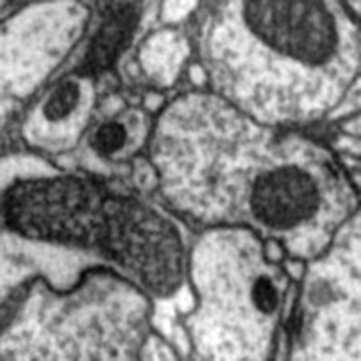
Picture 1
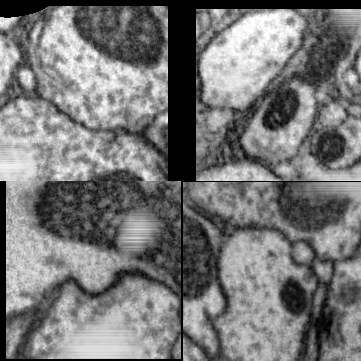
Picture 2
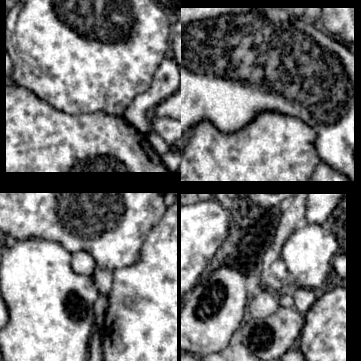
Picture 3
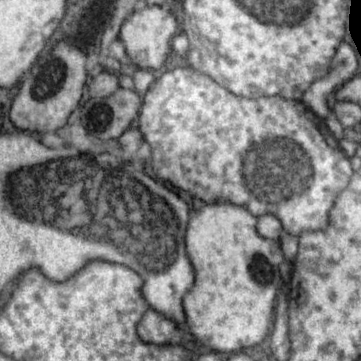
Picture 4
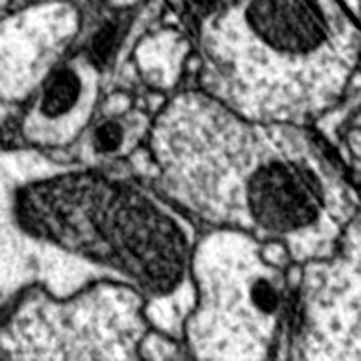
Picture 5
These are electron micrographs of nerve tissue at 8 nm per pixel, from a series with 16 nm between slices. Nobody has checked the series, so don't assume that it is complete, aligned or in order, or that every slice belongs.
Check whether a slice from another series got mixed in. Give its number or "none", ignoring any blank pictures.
none

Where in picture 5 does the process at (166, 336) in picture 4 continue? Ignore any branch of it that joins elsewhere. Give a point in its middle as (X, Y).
(156, 347)

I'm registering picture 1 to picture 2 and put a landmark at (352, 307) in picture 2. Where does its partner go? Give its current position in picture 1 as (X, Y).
(323, 307)

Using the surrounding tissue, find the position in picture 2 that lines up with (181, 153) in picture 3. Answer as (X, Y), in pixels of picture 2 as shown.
(45, 315)

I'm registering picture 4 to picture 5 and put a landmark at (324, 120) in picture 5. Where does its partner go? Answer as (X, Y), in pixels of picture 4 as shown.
(313, 92)

